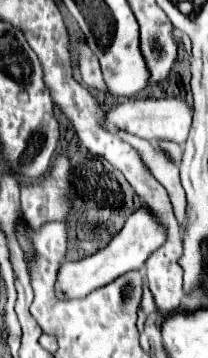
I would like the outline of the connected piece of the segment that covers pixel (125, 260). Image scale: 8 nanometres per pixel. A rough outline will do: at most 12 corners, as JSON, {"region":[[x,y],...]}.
{"region":[[140,206],[96,254],[64,262],[56,294],[84,298],[166,242],[166,228]]}

